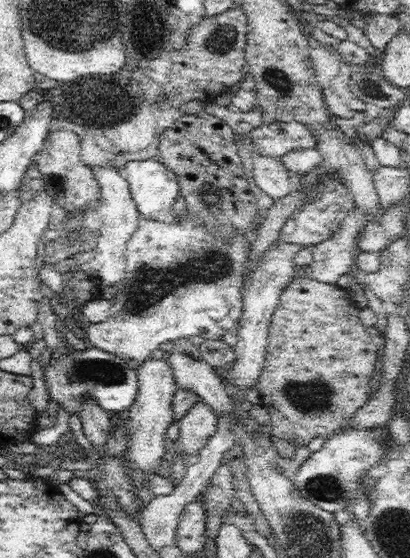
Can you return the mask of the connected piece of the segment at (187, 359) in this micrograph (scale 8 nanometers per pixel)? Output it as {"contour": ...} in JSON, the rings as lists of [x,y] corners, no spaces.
{"contour":[[[188,338],[174,340],[168,358],[178,388],[194,392],[217,415],[229,414],[236,407],[215,369],[205,362],[198,346]]]}

